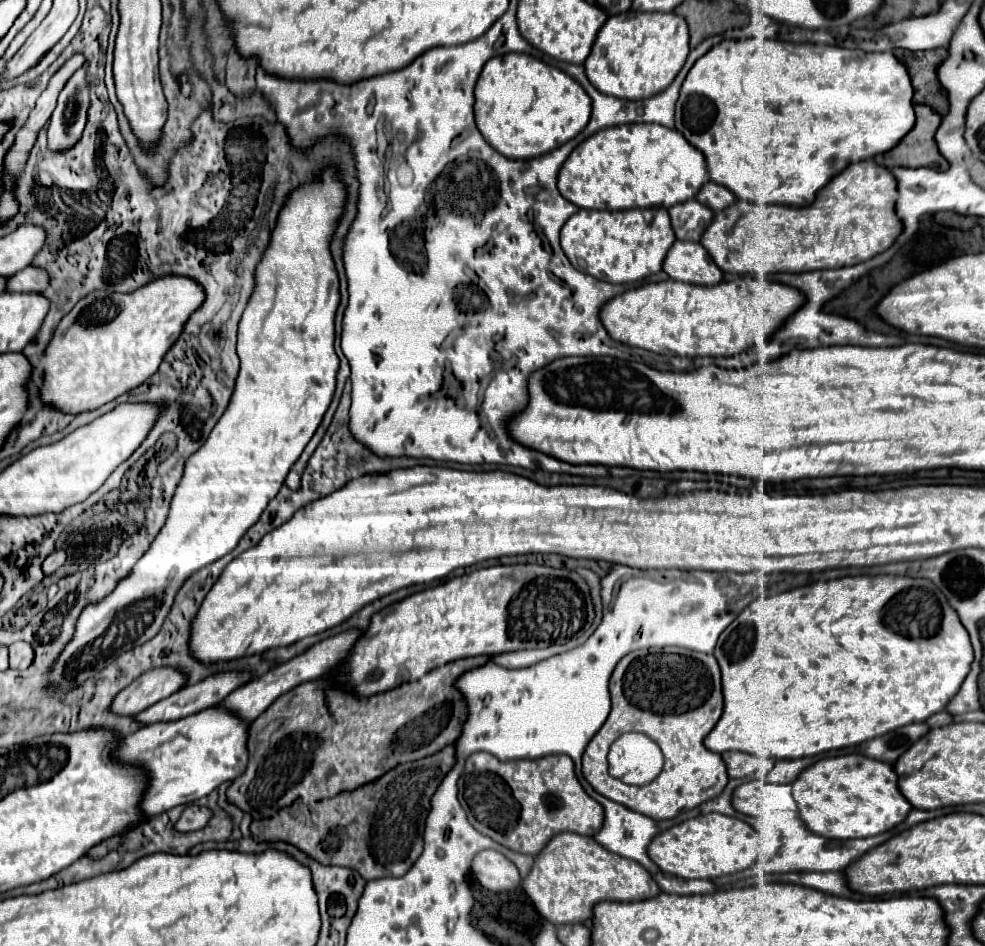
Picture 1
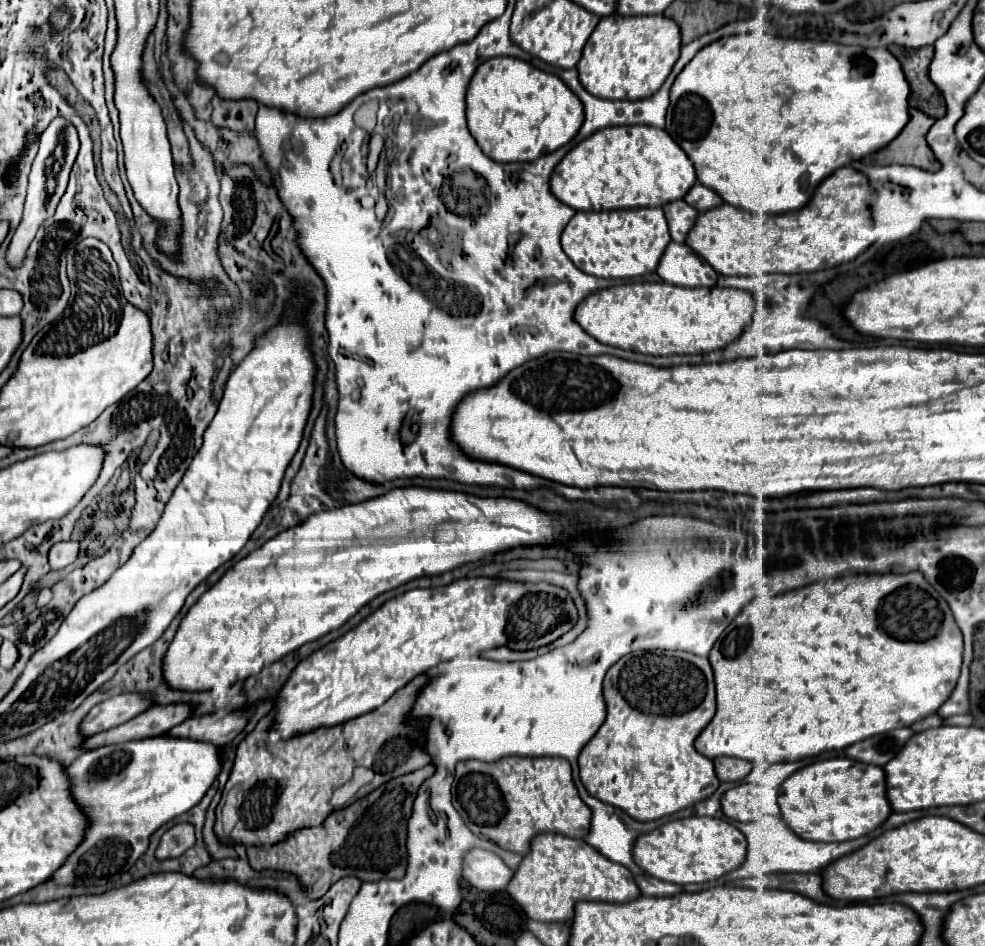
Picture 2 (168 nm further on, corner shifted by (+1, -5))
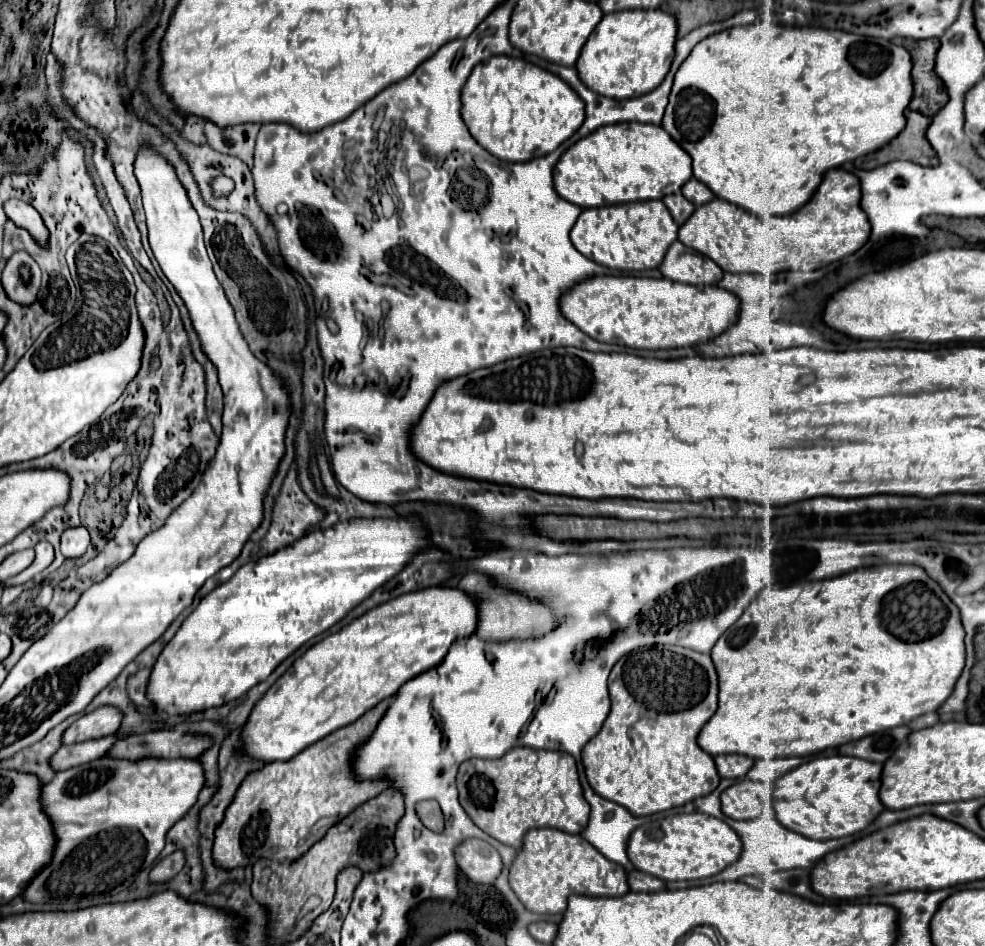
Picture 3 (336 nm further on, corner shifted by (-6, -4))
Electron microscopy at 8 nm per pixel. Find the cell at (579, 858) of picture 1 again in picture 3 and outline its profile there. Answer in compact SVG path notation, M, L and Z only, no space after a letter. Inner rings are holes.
M551 828L525 834L523 848L509 870L509 884L525 908L535 914L563 914L567 898L579 892L589 892L591 896L623 896L629 892L623 866L607 860L583 836Z

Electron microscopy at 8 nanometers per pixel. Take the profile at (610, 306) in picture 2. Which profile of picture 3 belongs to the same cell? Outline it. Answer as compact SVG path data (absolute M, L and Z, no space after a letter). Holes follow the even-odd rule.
M595 276L577 284L561 298L563 316L597 342L621 344L635 350L667 350L705 344L723 334L739 316L739 298L717 286L689 286L667 278L635 276Z

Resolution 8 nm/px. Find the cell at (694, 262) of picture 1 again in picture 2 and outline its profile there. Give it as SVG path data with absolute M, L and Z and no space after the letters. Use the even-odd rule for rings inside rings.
M670 243L656 273L662 281L680 287L714 287L716 271L684 243Z

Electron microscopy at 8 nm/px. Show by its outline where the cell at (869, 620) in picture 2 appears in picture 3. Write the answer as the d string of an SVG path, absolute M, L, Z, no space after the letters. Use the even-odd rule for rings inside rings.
M873 566L847 572L837 578L813 582L813 584L793 584L785 588L765 588L761 594L747 606L743 616L717 640L711 650L719 674L719 710L699 732L699 746L711 756L720 754L741 754L753 760L757 758L787 758L787 756L809 756L825 748L835 748L859 738L865 738L873 732L895 728L911 722L913 718L935 712L953 692L953 684L961 676L965 666L965 630L961 624L959 608L943 592L943 588L927 576L919 566Z

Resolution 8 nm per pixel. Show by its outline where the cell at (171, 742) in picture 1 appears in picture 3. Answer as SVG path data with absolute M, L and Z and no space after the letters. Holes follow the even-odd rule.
M101 756L93 762L57 772L55 778L43 786L43 798L41 802L45 802L45 812L49 812L49 818L53 820L53 828L55 828L55 836L57 836L57 846L55 846L55 854L53 854L53 862L49 866L45 866L45 870L41 870L33 882L29 884L29 888L23 892L23 898L27 898L29 902L37 902L37 904L51 904L51 910L79 910L79 908L87 908L87 906L95 906L95 904L103 904L103 902L111 902L119 892L127 890L133 880L137 878L137 874L151 866L153 860L159 856L159 852L165 846L165 834L167 830L179 822L189 808L197 802L199 792L203 790L205 784L205 770L201 766L201 762L197 758L139 758L139 760L127 760L127 758L111 758L111 756Z

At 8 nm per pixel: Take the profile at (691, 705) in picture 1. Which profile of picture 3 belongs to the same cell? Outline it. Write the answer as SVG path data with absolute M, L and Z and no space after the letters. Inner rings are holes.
M675 644L639 648L635 658L621 658L613 666L609 696L611 712L599 734L583 748L581 758L587 780L599 796L623 804L635 816L651 816L707 796L719 786L713 758L697 744L701 728L717 712L717 672L709 654Z

